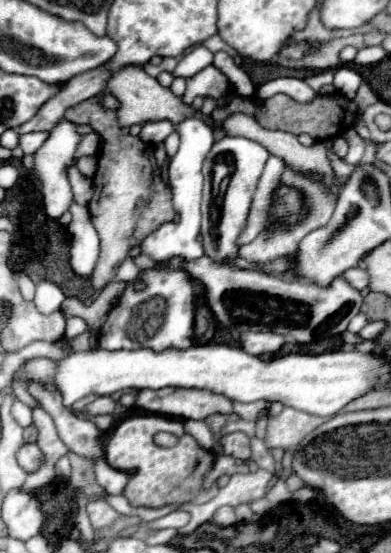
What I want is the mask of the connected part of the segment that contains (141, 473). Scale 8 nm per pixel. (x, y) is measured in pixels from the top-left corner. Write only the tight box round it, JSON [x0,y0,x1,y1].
[106,415,218,509]

